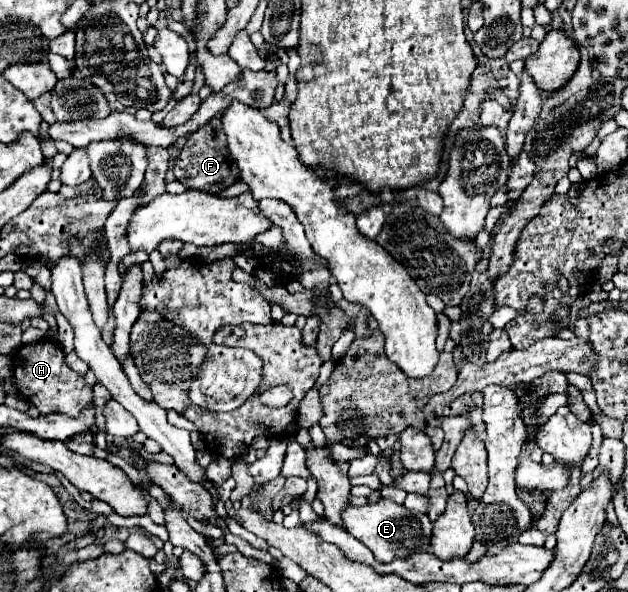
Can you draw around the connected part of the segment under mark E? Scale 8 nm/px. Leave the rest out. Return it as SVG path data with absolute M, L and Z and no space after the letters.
M379 499L377 503L367 503L361 507L347 505L341 511L343 529L351 533L355 539L359 539L365 547L369 547L377 561L389 563L395 557L415 555L421 551L431 551L429 537L431 537L431 521L425 513L421 513L421 519L415 521L413 517L407 517L407 509L391 499Z

